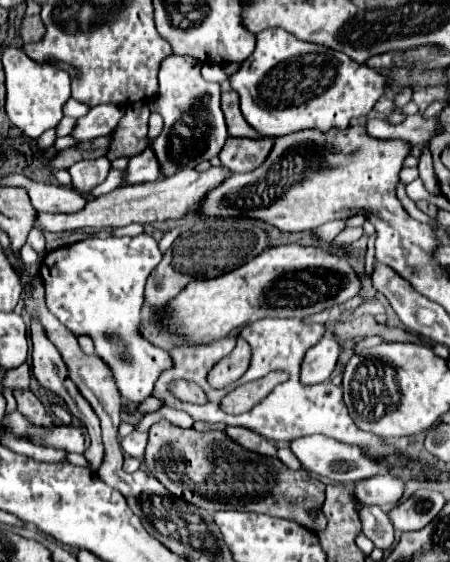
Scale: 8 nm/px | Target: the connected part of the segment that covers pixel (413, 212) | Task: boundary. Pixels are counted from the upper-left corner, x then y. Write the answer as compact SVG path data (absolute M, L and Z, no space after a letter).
M401 182L398 183L396 187L397 197L400 200L404 209L416 220L420 220L420 222L434 222L434 218L430 218L430 216L426 216L426 214L422 214L420 210L417 208L416 204L407 196L405 191L405 185Z

